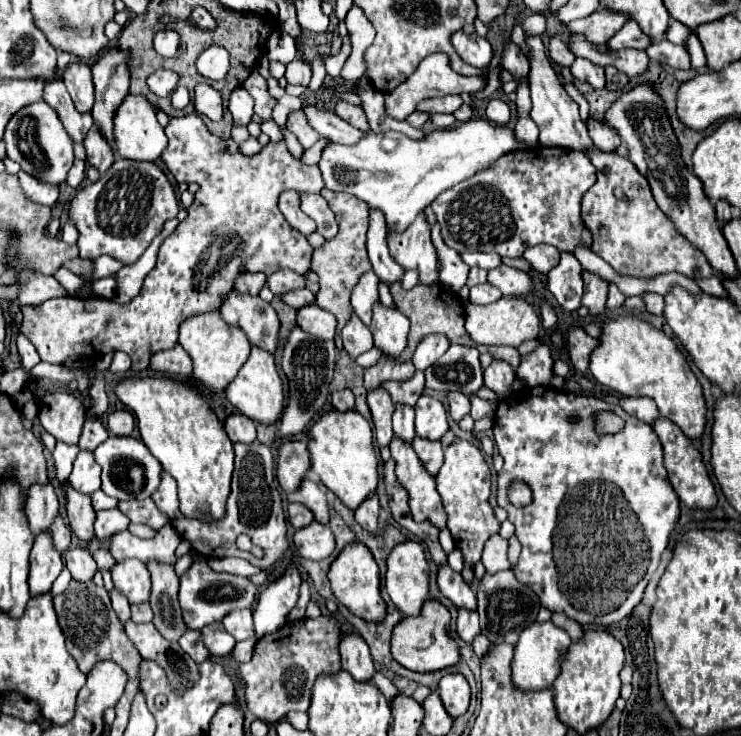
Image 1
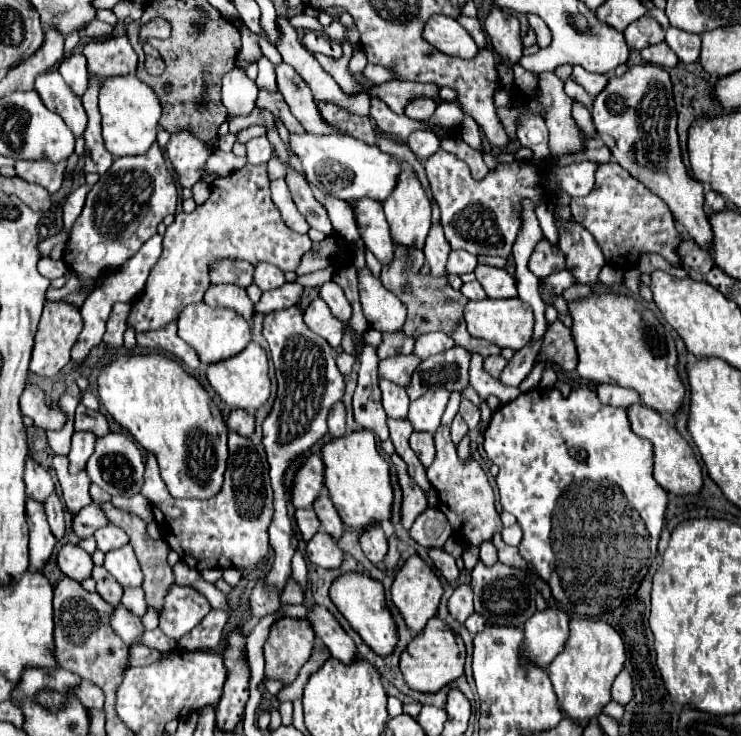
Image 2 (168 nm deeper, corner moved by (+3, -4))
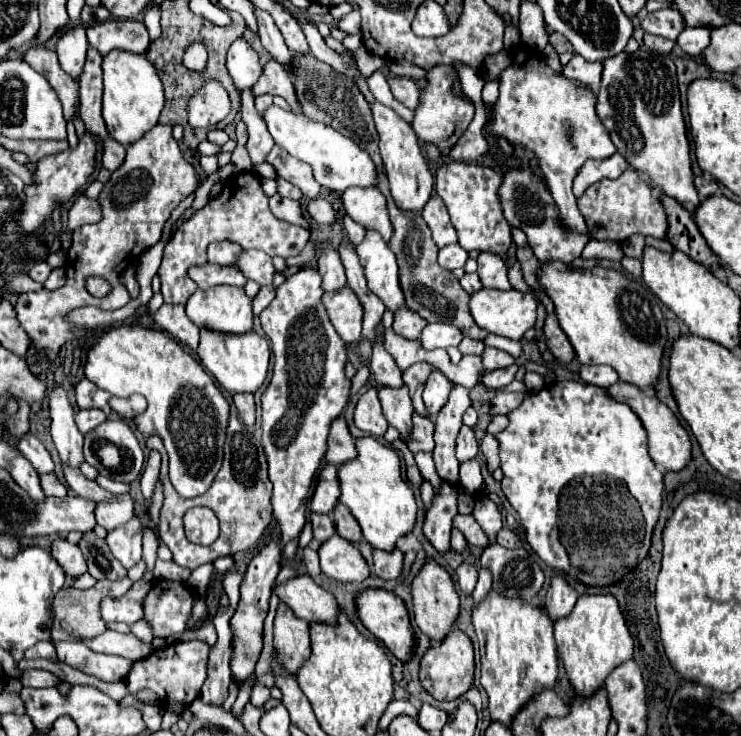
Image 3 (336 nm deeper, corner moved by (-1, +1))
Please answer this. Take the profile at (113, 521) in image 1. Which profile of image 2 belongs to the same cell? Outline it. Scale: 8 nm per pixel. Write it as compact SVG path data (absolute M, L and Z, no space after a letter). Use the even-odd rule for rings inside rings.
M90 504L86 508L82 508L76 516L74 516L74 534L78 538L90 538L94 534L94 530L102 528L110 524L110 520L106 518L106 514L100 510L98 504Z

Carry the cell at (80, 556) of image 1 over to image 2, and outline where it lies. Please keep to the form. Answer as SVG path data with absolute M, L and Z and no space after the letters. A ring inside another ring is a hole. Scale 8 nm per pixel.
M64 544L58 554L58 568L64 576L82 582L84 578L90 578L94 562L78 544Z

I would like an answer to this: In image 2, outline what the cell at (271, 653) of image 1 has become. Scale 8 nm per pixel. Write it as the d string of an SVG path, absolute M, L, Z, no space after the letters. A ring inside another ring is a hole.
M280 618L272 624L270 636L264 644L266 660L266 680L280 680L282 684L292 684L312 654L314 630L308 620Z

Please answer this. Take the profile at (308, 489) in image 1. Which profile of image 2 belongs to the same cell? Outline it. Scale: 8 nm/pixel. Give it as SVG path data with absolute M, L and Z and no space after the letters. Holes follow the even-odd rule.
M322 494L322 496L318 498L318 502L314 502L312 508L314 508L314 512L318 514L322 528L324 528L332 538L338 540L338 538L342 536L342 532L344 532L344 524L342 524L342 520L340 520L334 504L330 502L330 498L328 498L326 494Z

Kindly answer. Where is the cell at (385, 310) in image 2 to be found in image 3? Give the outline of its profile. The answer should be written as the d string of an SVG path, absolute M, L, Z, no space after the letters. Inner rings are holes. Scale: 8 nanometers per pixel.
M366 231L362 243L356 245L356 253L366 269L370 291L378 295L388 309L398 311L404 305L404 295L398 283L396 257L388 243L380 237L380 233Z

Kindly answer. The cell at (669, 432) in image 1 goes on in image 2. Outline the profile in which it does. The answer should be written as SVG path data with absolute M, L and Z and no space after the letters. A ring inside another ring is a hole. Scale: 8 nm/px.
M630 406L628 408L628 420L636 436L648 438L654 444L654 478L656 482L678 496L684 494L696 494L702 490L702 470L696 462L696 456L690 448L690 444L678 434L678 430L656 410L650 410L648 406Z

